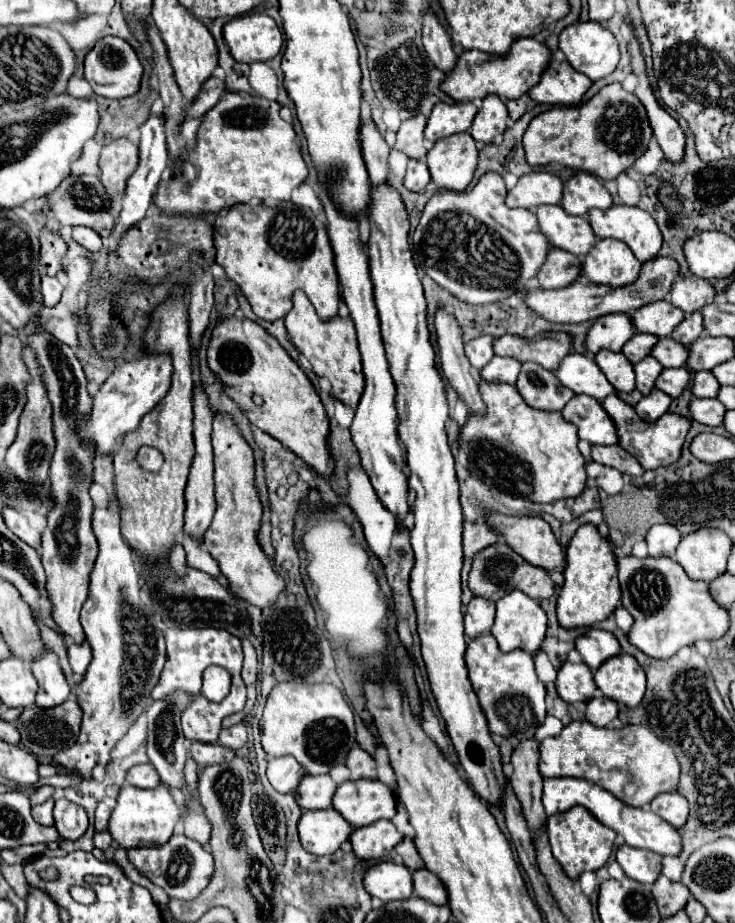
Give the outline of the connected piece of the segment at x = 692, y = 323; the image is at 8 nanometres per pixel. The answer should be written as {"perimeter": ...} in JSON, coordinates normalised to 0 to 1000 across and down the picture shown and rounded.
{"perimeter":[[[941,338],[939,342],[933,342],[933,347],[914,360],[914,366],[925,373],[931,373],[933,377],[939,377],[939,373],[955,362],[958,358],[958,349],[955,349],[955,338]]]}

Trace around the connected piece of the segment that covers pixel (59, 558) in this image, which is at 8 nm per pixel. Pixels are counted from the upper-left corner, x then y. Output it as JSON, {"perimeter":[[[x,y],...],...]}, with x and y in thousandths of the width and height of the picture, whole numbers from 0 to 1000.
{"perimeter":[[[49,358],[33,364],[33,375],[49,381],[54,390],[54,403],[60,403],[60,418],[65,420],[65,433],[71,433],[71,464],[76,475],[76,490],[68,503],[68,537],[76,542],[65,555],[65,570],[57,576],[57,611],[63,618],[63,637],[68,652],[73,654],[71,670],[79,674],[84,685],[101,696],[114,693],[109,678],[109,659],[120,648],[120,622],[125,620],[133,589],[125,576],[125,540],[120,535],[128,522],[128,498],[125,485],[114,485],[103,477],[103,451],[112,451],[125,442],[125,429],[120,427],[120,412],[112,397],[95,375],[82,371],[63,358]]]}

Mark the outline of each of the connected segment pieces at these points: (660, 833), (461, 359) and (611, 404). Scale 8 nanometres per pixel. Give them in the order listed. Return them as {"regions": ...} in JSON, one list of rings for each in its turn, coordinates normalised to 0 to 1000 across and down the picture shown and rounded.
{"regions":[[[[746,843],[740,845],[740,860],[737,860],[737,871],[740,878],[748,882],[759,882],[759,880],[770,880],[778,873],[795,873],[805,880],[805,884],[811,884],[824,897],[833,897],[838,904],[844,904],[849,908],[849,912],[854,917],[863,919],[879,919],[887,921],[893,925],[912,925],[920,927],[925,923],[925,904],[920,897],[914,897],[909,891],[903,891],[898,884],[893,884],[884,875],[860,875],[854,871],[849,871],[846,867],[841,867],[838,862],[833,862],[827,856],[800,847],[800,845],[789,845],[789,843]]],[[[604,336],[593,338],[590,347],[596,360],[596,381],[604,410],[618,418],[626,431],[634,433],[642,446],[659,446],[659,436],[650,425],[650,414],[639,405],[639,392],[631,386],[631,371],[623,349]]],[[[838,427],[827,429],[819,436],[822,444],[830,449],[830,453],[835,455],[838,464],[841,464],[841,472],[844,472],[844,483],[863,492],[868,496],[868,501],[879,507],[879,509],[890,509],[898,505],[909,505],[917,503],[925,496],[925,488],[931,481],[931,475],[939,466],[939,455],[933,451],[917,449],[917,446],[906,446],[898,455],[893,457],[876,457],[857,438],[852,438],[849,433],[844,433]]]]}

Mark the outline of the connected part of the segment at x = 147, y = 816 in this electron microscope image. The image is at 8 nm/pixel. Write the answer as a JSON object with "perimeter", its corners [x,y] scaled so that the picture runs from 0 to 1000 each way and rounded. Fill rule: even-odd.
{"perimeter":[[[207,828],[180,830],[174,834],[170,848],[163,855],[161,871],[147,888],[147,899],[163,919],[177,921],[188,917],[218,917],[229,912],[229,908],[237,904],[237,895],[245,888],[245,878],[237,871],[231,858],[215,852],[215,845],[218,841]],[[193,854],[207,854],[207,856],[193,856]]]}

